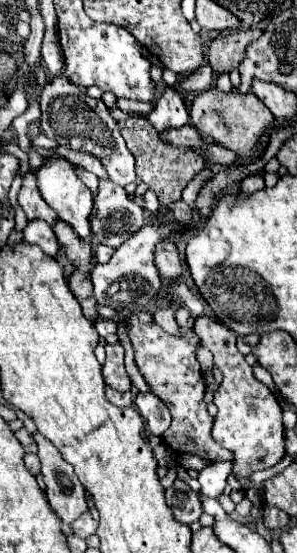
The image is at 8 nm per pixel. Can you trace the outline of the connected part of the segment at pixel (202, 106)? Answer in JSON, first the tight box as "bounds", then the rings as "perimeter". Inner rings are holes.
{"bounds":[189,87,273,157],"perimeter":[[[211,87],[193,99],[189,117],[191,117],[191,123],[197,127],[197,131],[213,137],[215,143],[231,149],[233,153],[237,153],[241,157],[249,157],[257,147],[259,135],[265,133],[269,129],[269,125],[273,125],[271,111],[255,95],[239,93],[235,89],[225,93],[217,87]]]}

